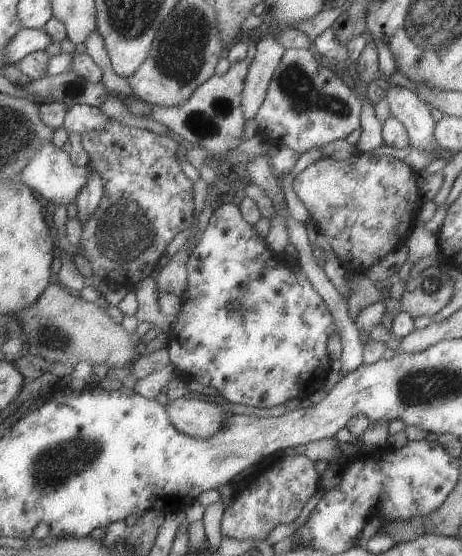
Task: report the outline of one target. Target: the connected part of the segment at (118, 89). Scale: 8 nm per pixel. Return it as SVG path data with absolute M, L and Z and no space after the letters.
M92 32L86 38L84 48L86 48L86 54L90 54L90 58L102 68L102 82L104 82L104 86L106 86L108 92L112 92L114 96L120 96L120 98L134 96L132 90L130 90L130 86L128 86L128 82L126 82L126 78L120 78L116 72L112 72L112 64L110 64L104 40L100 38L98 32Z

